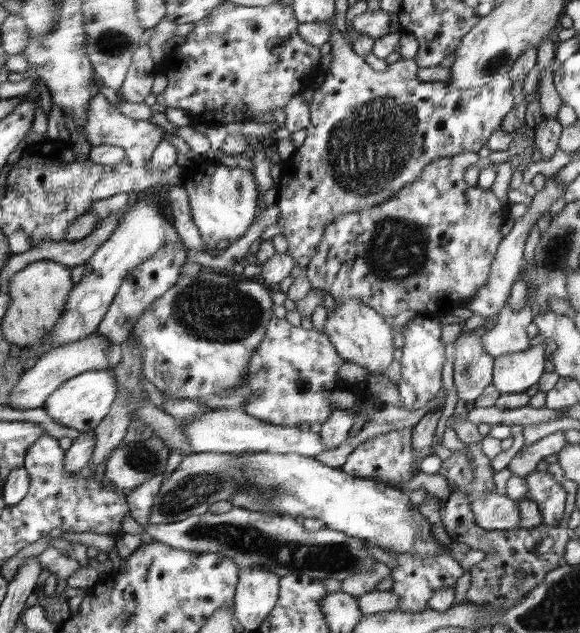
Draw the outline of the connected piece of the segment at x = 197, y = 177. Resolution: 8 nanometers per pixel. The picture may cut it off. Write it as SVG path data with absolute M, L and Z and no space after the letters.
M202 156L184 165L182 187L189 196L189 206L193 223L199 229L204 242L204 250L217 253L217 242L227 239L229 244L239 241L253 226L257 211L257 183L253 173L241 167L210 165Z

